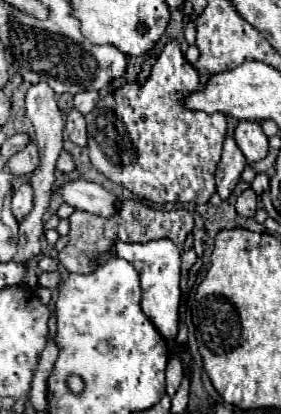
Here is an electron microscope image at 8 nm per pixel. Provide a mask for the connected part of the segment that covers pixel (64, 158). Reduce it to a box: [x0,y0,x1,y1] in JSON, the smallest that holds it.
[57,150,75,172]

